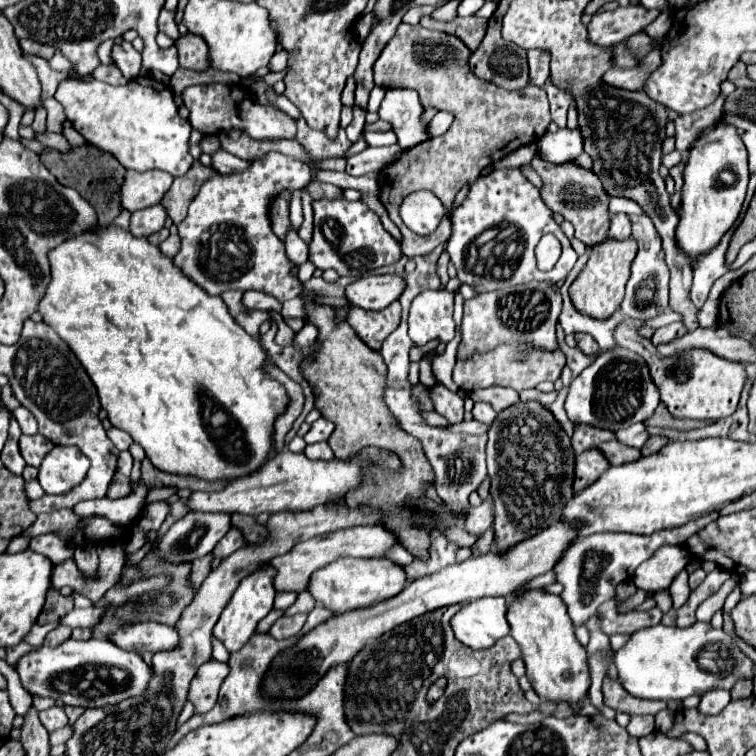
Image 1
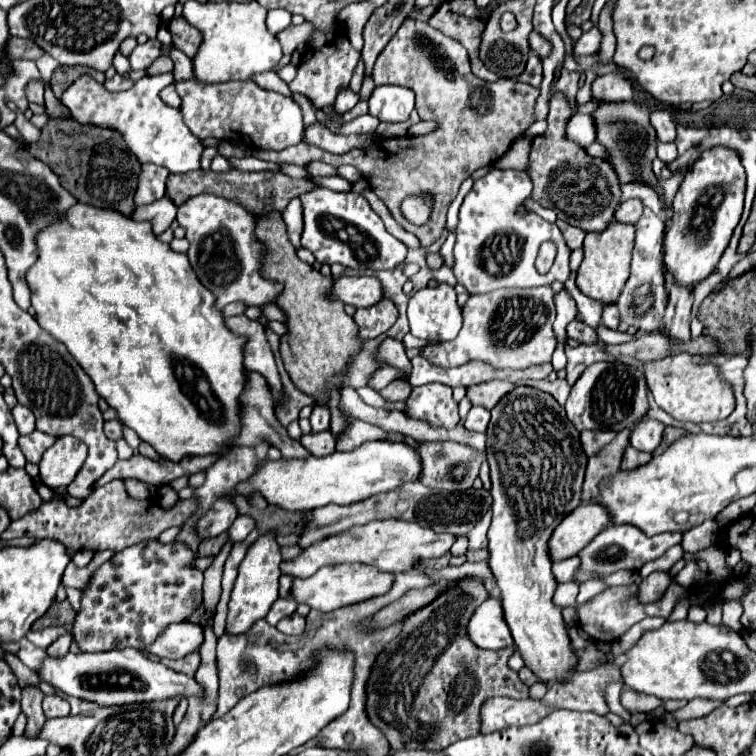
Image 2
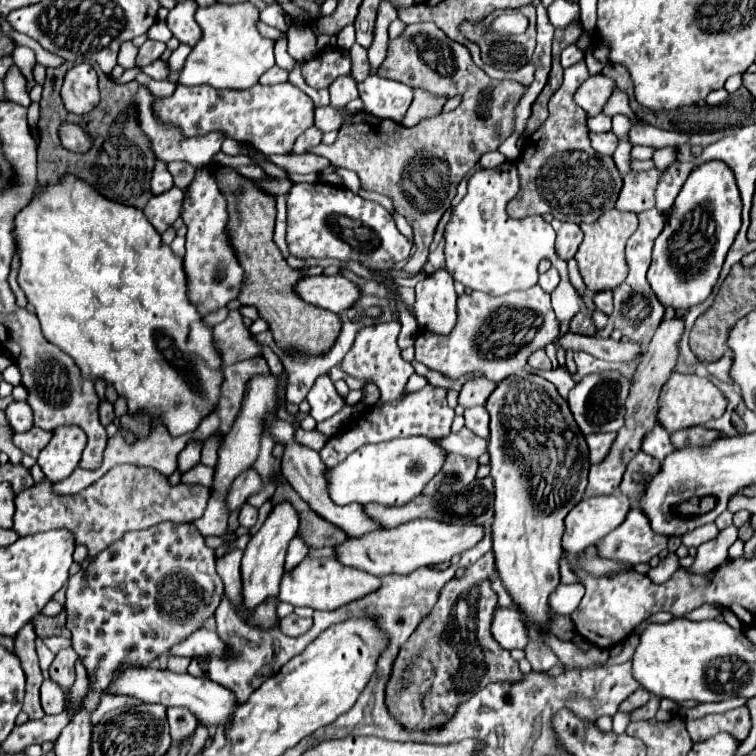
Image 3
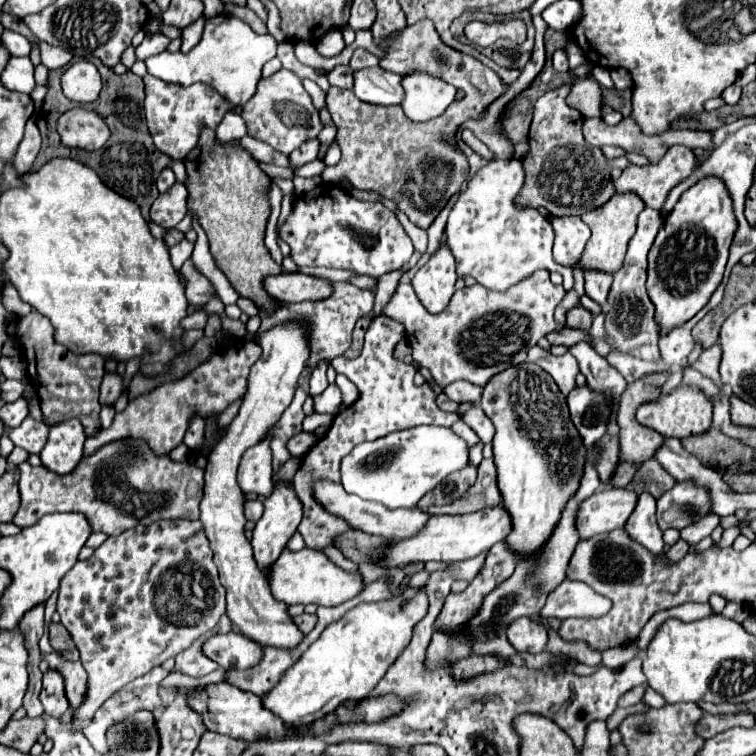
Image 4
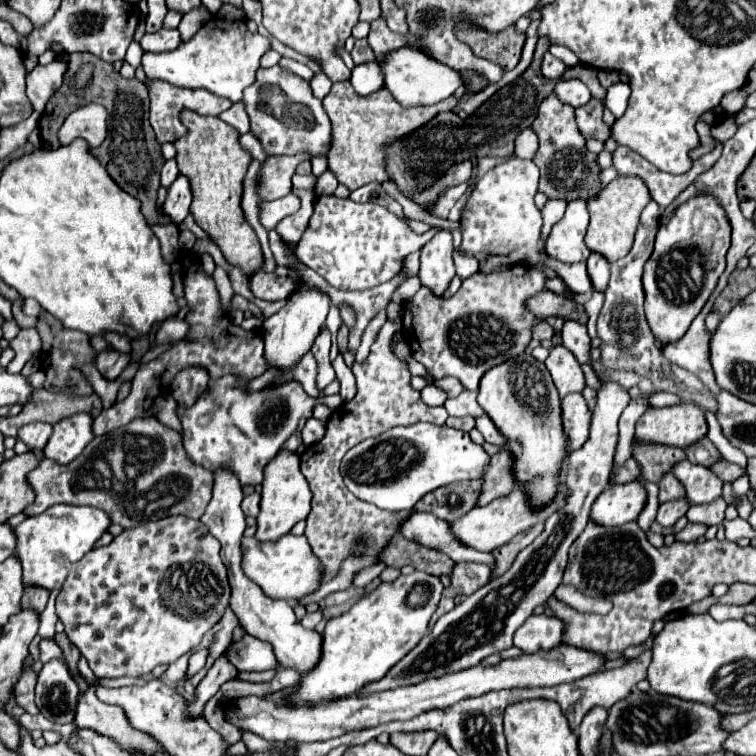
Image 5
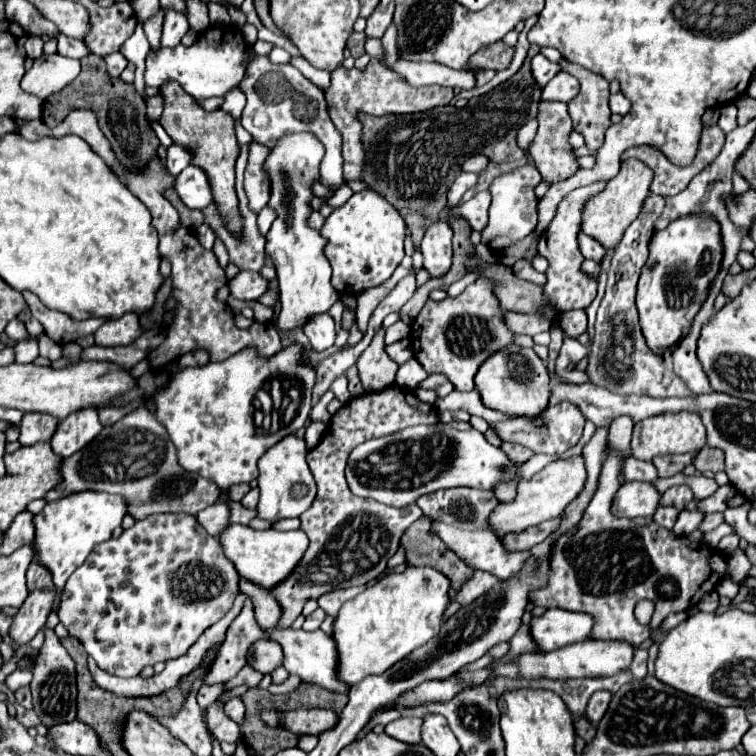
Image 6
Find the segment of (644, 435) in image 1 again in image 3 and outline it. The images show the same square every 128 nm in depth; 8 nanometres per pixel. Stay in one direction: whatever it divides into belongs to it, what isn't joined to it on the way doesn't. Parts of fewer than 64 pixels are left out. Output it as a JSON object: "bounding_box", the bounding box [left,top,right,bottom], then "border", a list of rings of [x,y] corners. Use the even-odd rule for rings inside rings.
{"bounding_box":[642,422,674,460],"border":[[[656,422],[652,432],[648,432],[648,436],[644,436],[642,452],[650,454],[658,460],[664,460],[670,452],[674,452],[674,448],[670,444],[670,434],[664,430],[664,426],[660,422]]]}

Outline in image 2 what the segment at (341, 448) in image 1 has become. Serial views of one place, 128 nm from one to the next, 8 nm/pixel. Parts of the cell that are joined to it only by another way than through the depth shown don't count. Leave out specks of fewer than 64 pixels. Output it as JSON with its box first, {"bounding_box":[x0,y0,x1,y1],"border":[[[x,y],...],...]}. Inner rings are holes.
{"bounding_box":[256,212,362,438],"border":[[[272,212],[270,216],[258,218],[256,236],[266,246],[266,258],[262,266],[262,274],[266,278],[284,282],[284,292],[278,298],[278,306],[286,310],[290,334],[280,338],[280,352],[284,366],[294,380],[294,384],[308,396],[314,398],[318,406],[328,406],[332,414],[330,432],[338,438],[350,424],[350,416],[340,410],[340,378],[346,374],[346,364],[362,350],[362,340],[358,338],[358,328],[352,316],[344,312],[344,304],[330,298],[332,278],[322,278],[310,264],[302,262],[296,256],[296,248],[292,246],[286,224],[280,214]],[[314,392],[320,392],[314,396]]]}

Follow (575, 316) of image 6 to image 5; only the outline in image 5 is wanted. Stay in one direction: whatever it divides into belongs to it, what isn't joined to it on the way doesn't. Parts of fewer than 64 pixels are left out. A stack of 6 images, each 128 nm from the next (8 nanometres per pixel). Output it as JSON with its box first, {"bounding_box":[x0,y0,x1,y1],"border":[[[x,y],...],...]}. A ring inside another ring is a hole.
{"bounding_box":[562,320,592,366],"border":[[[566,320],[564,328],[562,328],[562,344],[574,352],[574,356],[580,364],[592,366],[590,336],[588,336],[584,324],[578,324],[574,320]]]}

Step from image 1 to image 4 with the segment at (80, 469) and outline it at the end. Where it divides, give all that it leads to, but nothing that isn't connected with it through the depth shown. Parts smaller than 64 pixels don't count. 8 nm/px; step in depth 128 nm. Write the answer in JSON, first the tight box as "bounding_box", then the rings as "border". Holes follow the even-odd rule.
{"bounding_box":[40,418,86,476],"border":[[[76,418],[50,428],[48,442],[40,452],[42,464],[60,476],[72,472],[82,458],[84,440],[86,440],[84,428]]]}

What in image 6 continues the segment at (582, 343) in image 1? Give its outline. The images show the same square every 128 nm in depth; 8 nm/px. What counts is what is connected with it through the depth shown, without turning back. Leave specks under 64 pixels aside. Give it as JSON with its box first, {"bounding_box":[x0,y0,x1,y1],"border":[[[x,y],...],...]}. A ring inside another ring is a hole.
{"bounding_box":[480,264,548,314],"border":[[[480,264],[480,268],[484,268],[486,278],[496,280],[496,284],[498,284],[496,298],[510,312],[536,314],[536,312],[540,312],[540,308],[544,308],[544,310],[548,308],[548,304],[544,304],[542,286],[536,286],[536,284],[532,284],[528,280],[516,278],[512,274],[512,270],[504,268],[504,266],[486,268],[486,264]]]}

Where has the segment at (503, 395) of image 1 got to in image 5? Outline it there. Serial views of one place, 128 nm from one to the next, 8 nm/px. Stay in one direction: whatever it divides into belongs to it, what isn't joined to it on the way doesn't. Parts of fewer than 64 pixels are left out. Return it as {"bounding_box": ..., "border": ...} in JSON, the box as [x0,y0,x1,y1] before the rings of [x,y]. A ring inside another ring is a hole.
{"bounding_box":[434,378,464,398],"border":[[[442,378],[442,380],[436,380],[434,386],[442,388],[442,390],[448,394],[448,398],[454,398],[454,396],[458,396],[458,394],[464,390],[464,386],[460,384],[460,380],[456,380],[456,378]]]}

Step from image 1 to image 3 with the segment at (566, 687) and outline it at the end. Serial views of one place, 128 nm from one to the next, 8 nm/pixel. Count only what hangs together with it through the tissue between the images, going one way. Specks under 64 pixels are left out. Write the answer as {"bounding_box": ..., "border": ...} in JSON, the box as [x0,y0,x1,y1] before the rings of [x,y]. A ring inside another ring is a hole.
{"bounding_box":[486,370,588,630],"border":[[[520,370],[498,384],[486,402],[490,414],[490,468],[496,488],[496,512],[492,522],[492,550],[496,558],[496,574],[510,592],[514,604],[518,606],[528,630],[548,630],[554,612],[550,610],[548,596],[560,584],[558,562],[562,558],[562,534],[566,514],[584,498],[588,484],[588,446],[584,434],[576,426],[566,400],[556,392],[556,388],[542,380],[540,376]]]}

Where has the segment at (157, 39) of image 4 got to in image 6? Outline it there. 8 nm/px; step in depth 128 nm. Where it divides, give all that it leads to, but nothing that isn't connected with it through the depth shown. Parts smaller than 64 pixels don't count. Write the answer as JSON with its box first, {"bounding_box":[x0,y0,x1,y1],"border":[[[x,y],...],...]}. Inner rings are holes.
{"bounding_box":[162,10,188,46],"border":[[[166,10],[166,18],[164,18],[164,30],[162,30],[162,46],[178,46],[182,36],[188,32],[188,20],[184,14],[174,12],[174,10]]]}

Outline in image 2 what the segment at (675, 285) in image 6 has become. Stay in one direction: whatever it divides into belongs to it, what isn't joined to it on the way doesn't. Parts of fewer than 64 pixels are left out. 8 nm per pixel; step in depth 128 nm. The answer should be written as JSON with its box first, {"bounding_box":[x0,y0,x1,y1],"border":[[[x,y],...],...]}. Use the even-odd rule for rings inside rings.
{"bounding_box":[664,146,746,286],"border":[[[716,146],[704,150],[700,158],[688,166],[684,182],[674,198],[672,226],[664,236],[664,270],[680,286],[694,286],[710,276],[728,246],[744,208],[746,176],[740,156],[732,148]]]}

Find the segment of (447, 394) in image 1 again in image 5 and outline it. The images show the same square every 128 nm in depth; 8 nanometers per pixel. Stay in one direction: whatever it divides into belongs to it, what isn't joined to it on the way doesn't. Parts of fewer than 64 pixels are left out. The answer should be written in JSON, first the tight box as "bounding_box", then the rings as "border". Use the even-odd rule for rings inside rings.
{"bounding_box":[300,320,448,604],"border":[[[386,320],[380,328],[370,354],[364,362],[354,362],[352,372],[358,382],[358,394],[354,400],[338,406],[334,414],[330,416],[326,424],[326,436],[308,446],[300,456],[300,472],[310,484],[312,490],[312,510],[306,518],[306,538],[312,546],[312,552],[320,558],[324,566],[324,580],[318,592],[306,596],[300,600],[300,604],[308,602],[320,602],[324,596],[346,590],[352,586],[352,578],[358,570],[372,566],[378,562],[380,552],[388,544],[388,540],[396,534],[402,520],[408,518],[410,512],[388,512],[380,510],[374,504],[362,502],[356,496],[348,492],[348,488],[342,482],[340,476],[340,460],[360,440],[380,436],[380,432],[386,432],[394,426],[410,426],[416,422],[430,422],[430,424],[444,424],[448,418],[446,408],[432,408],[426,406],[420,398],[420,392],[416,392],[410,386],[410,370],[408,364],[400,362],[392,350],[390,342],[396,332],[402,330],[402,324]]]}

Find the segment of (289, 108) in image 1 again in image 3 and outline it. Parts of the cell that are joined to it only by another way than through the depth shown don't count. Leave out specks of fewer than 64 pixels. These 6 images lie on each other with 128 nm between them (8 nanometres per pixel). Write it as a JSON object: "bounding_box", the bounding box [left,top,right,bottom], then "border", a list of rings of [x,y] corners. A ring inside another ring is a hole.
{"bounding_box":[260,66,288,84],"border":[[[274,66],[270,68],[262,78],[260,78],[260,84],[280,84],[280,82],[288,82],[288,72]]]}

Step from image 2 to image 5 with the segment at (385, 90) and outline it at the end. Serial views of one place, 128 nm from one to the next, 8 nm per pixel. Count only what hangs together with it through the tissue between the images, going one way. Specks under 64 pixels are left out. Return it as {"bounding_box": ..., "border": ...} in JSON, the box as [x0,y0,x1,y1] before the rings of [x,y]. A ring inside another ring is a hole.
{"bounding_box":[350,62,384,96],"border":[[[376,62],[360,64],[352,70],[350,82],[358,96],[370,96],[384,88],[384,72]]]}

